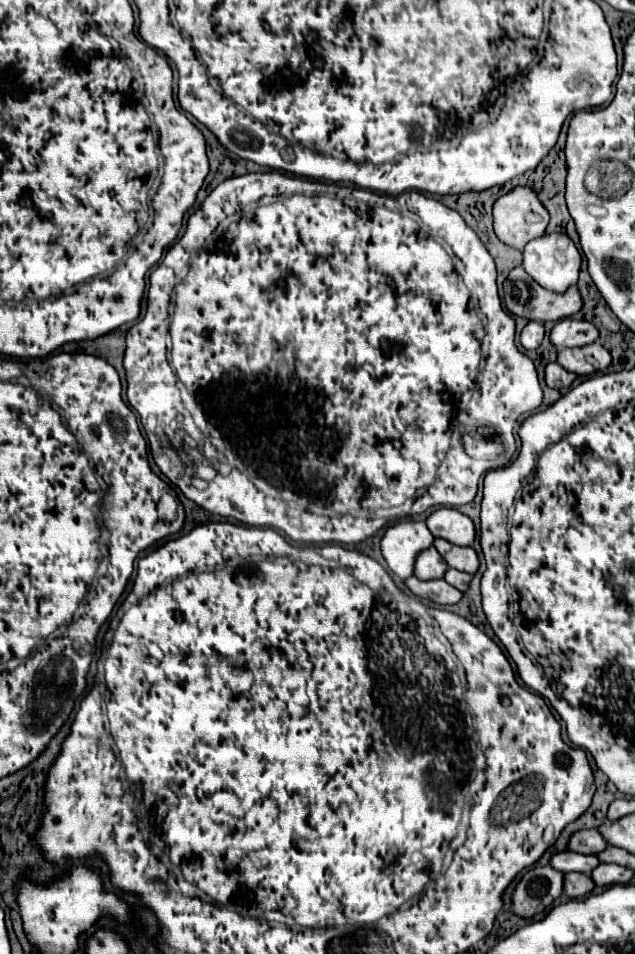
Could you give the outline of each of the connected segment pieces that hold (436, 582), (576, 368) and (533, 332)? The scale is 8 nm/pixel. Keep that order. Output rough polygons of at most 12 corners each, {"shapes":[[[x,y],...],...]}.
{"shapes":[[[404,579],[420,599],[438,605],[454,605],[462,593],[444,579]],[[596,341],[562,349],[556,359],[566,371],[604,371],[612,357]],[[530,321],[520,333],[524,349],[538,349],[544,333],[542,323]]]}

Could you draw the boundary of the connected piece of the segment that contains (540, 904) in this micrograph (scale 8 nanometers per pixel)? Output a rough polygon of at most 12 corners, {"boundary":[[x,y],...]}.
{"boundary":[[526,871],[512,893],[512,913],[532,917],[562,895],[564,873]]}

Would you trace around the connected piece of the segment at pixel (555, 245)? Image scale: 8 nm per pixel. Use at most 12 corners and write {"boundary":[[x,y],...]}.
{"boundary":[[564,233],[524,247],[524,271],[548,291],[576,285],[582,259]]}

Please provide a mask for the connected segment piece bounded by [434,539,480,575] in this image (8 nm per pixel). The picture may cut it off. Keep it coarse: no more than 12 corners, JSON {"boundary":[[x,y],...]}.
{"boundary":[[442,539],[434,547],[452,569],[474,575],[480,561],[472,547]]}

